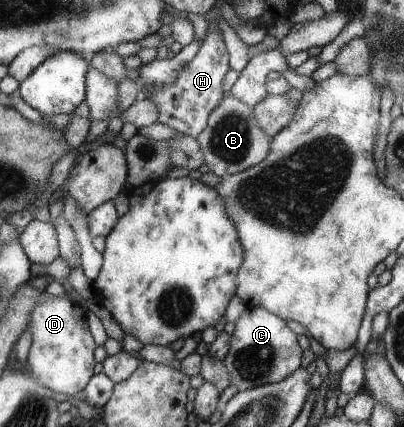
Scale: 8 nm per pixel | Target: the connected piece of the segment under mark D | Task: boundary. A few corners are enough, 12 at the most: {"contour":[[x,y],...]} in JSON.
{"contour":[[49,297],[32,310],[31,377],[73,397],[93,378],[85,311]]}

